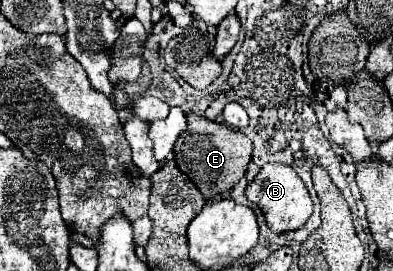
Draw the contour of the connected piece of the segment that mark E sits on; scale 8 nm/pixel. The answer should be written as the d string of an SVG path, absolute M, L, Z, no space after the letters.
M188 114L188 128L182 132L174 146L174 160L178 168L198 186L206 200L228 192L246 174L248 162L252 158L252 140L240 132L226 128L226 124L216 124L208 118Z

